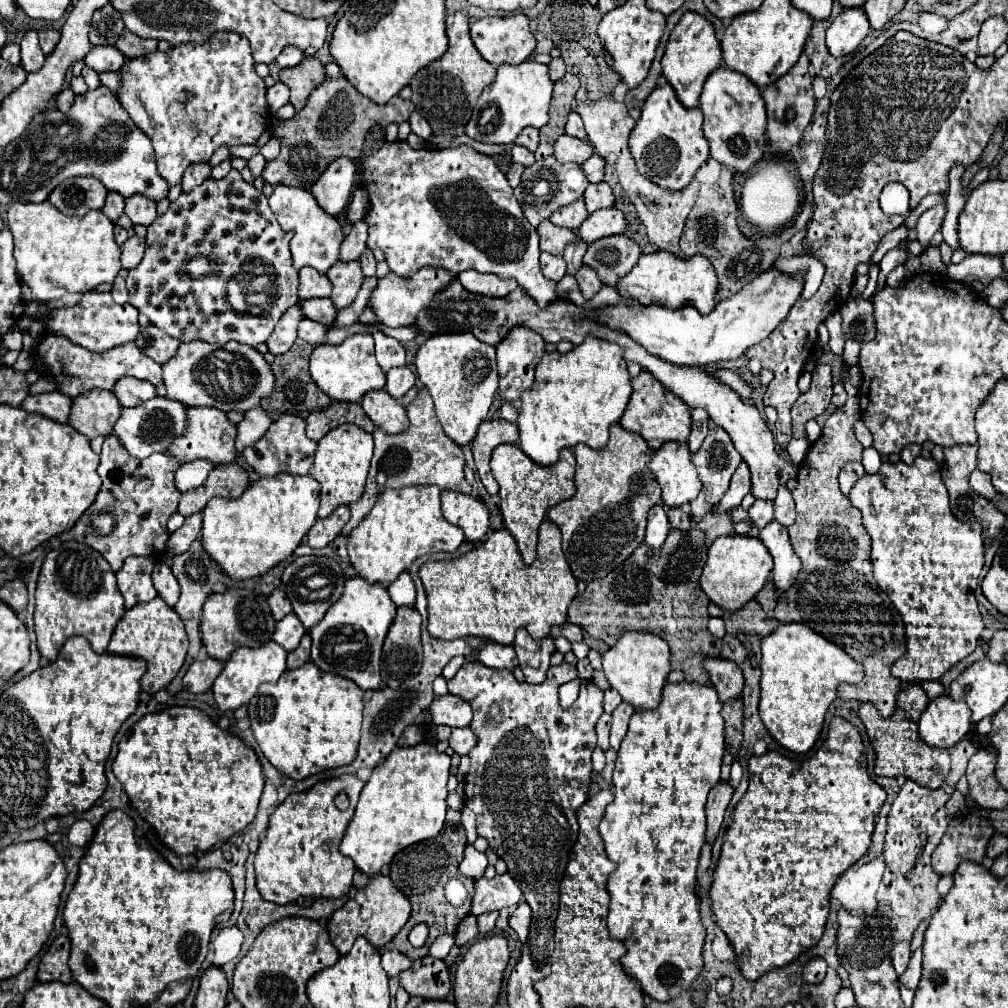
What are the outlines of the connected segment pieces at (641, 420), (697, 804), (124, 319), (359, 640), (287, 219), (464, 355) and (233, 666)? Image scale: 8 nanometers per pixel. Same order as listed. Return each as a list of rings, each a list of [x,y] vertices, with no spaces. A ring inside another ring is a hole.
[[[641,371],[633,379],[633,395],[619,425],[627,431],[643,435],[649,447],[657,451],[663,443],[669,443],[669,441],[685,443],[687,441],[689,431],[691,431],[691,411],[677,395],[673,395],[671,391],[665,391],[665,387],[649,371]]]
[[[667,683],[663,689],[663,699],[657,709],[651,711],[637,711],[631,721],[629,721],[629,731],[623,739],[623,745],[619,749],[617,761],[615,761],[615,771],[613,771],[613,793],[615,799],[607,807],[605,817],[601,819],[599,833],[605,841],[605,851],[611,861],[617,863],[617,869],[609,875],[607,881],[607,891],[611,895],[611,905],[609,905],[609,917],[607,917],[607,927],[613,939],[621,941],[627,949],[627,953],[621,957],[621,965],[625,973],[635,979],[641,985],[641,991],[649,995],[655,1001],[673,1001],[681,991],[687,991],[691,983],[697,979],[699,971],[703,969],[703,943],[705,943],[705,927],[701,923],[699,915],[699,899],[695,893],[695,883],[697,883],[697,861],[699,853],[703,847],[703,833],[705,833],[705,803],[709,789],[719,781],[721,773],[721,759],[723,759],[723,749],[725,749],[725,731],[723,731],[723,717],[721,717],[721,701],[717,697],[717,691],[707,685],[697,685],[697,683]]]
[[[87,293],[75,307],[57,309],[51,313],[49,333],[59,333],[69,337],[73,343],[83,345],[89,351],[103,353],[113,347],[133,343],[139,335],[139,311],[133,305],[117,305],[109,293]]]
[[[351,577],[345,581],[345,593],[331,605],[325,617],[309,633],[313,637],[311,661],[327,673],[337,673],[351,679],[359,689],[379,689],[379,659],[381,647],[393,623],[397,605],[391,601],[387,587],[379,583],[367,583],[363,577]]]
[[[279,185],[269,197],[269,205],[281,225],[283,231],[293,231],[291,239],[291,255],[293,255],[293,265],[297,269],[309,265],[317,269],[319,273],[327,273],[327,269],[339,259],[339,247],[343,243],[343,231],[341,223],[337,217],[329,215],[325,209],[319,207],[311,191],[307,189],[295,189],[289,185]]]
[[[441,333],[429,337],[421,345],[415,367],[419,379],[433,397],[437,419],[443,425],[445,435],[457,445],[471,443],[497,391],[495,347],[479,341],[471,333]]]
[[[269,641],[267,645],[261,645],[257,649],[247,649],[247,647],[235,649],[235,653],[225,661],[221,675],[213,683],[213,695],[219,709],[235,711],[237,707],[249,703],[261,683],[265,681],[275,683],[285,669],[287,669],[287,651],[281,645],[275,645],[275,641]]]

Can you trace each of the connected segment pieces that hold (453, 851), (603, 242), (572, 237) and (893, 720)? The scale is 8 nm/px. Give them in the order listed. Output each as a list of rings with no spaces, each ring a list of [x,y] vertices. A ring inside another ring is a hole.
[[[449,809],[447,811],[447,821],[445,821],[445,829],[441,831],[441,835],[437,839],[433,839],[433,841],[427,839],[427,841],[409,845],[407,849],[399,851],[393,857],[393,861],[389,865],[389,877],[395,883],[395,887],[399,887],[399,891],[409,899],[409,903],[411,903],[411,917],[405,923],[405,927],[389,941],[387,947],[401,951],[403,955],[411,957],[411,961],[415,961],[419,957],[429,955],[429,945],[437,937],[441,937],[441,935],[453,935],[455,929],[457,929],[457,925],[461,923],[461,919],[465,915],[469,915],[471,895],[467,897],[467,901],[461,907],[453,907],[453,905],[447,903],[445,893],[443,893],[443,887],[445,887],[445,883],[449,879],[463,881],[463,885],[467,887],[467,891],[473,893],[473,879],[469,879],[469,877],[465,877],[465,875],[459,873],[459,861],[463,859],[465,845],[467,845],[467,839],[465,839],[465,829],[461,825],[461,813]],[[421,921],[425,921],[429,925],[429,937],[427,937],[427,943],[421,949],[415,949],[415,947],[411,947],[411,943],[407,939],[407,933],[411,931],[411,927],[415,923],[421,923]]]
[[[613,235],[591,243],[583,257],[583,263],[593,267],[605,285],[615,287],[619,283],[619,277],[627,275],[631,267],[637,265],[639,257],[641,247],[633,239],[627,235]]]
[[[549,219],[541,221],[541,225],[537,227],[537,233],[539,233],[539,239],[541,239],[541,245],[539,245],[541,251],[553,253],[553,255],[563,255],[567,245],[581,241],[581,237],[575,231],[557,227]]]
[[[907,685],[897,695],[897,701],[899,701],[897,709],[889,719],[881,719],[877,709],[871,703],[863,703],[857,713],[867,729],[871,747],[877,755],[875,757],[875,775],[883,775],[883,777],[899,777],[901,775],[919,785],[939,789],[949,773],[949,753],[947,753],[947,749],[927,745],[917,733],[919,715],[927,707],[929,697],[925,699],[925,691],[921,689],[921,685]]]

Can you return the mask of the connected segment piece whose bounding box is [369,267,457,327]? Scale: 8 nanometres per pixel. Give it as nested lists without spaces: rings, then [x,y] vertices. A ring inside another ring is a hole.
[[[429,267],[419,269],[417,273],[413,273],[409,277],[399,277],[395,273],[389,273],[387,277],[379,279],[379,285],[375,287],[375,291],[369,297],[369,303],[373,305],[379,323],[383,321],[383,325],[387,325],[387,327],[413,325],[415,315],[419,315],[423,309],[427,309],[427,305],[435,299],[435,293],[441,293],[453,279],[457,279],[457,275],[451,275],[445,269],[429,269]]]

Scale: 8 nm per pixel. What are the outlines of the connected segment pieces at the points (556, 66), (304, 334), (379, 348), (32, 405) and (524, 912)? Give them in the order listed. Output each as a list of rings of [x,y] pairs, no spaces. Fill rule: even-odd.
[[[553,59],[547,67],[549,67],[551,81],[559,81],[565,75],[565,63],[563,63],[563,59]]]
[[[303,319],[299,323],[299,337],[305,339],[307,343],[311,343],[311,345],[319,345],[327,337],[327,327],[323,323],[319,323],[319,321]]]
[[[373,333],[375,337],[375,355],[377,355],[377,363],[379,367],[387,373],[393,367],[401,367],[405,365],[405,349],[397,339],[391,339],[383,333]]]
[[[51,391],[51,393],[41,393],[41,395],[29,395],[21,403],[21,407],[25,411],[45,415],[57,423],[67,423],[67,417],[71,415],[71,401],[73,399],[69,399],[67,395],[59,391]]]
[[[521,903],[513,911],[513,915],[509,919],[509,925],[515,929],[515,933],[519,935],[521,943],[525,943],[527,941],[527,935],[529,935],[529,925],[531,925],[531,907],[527,903]]]

